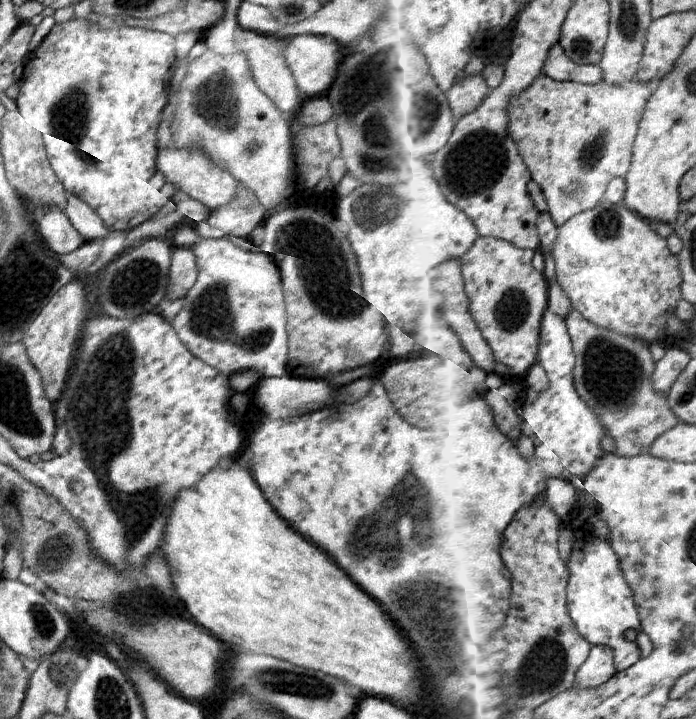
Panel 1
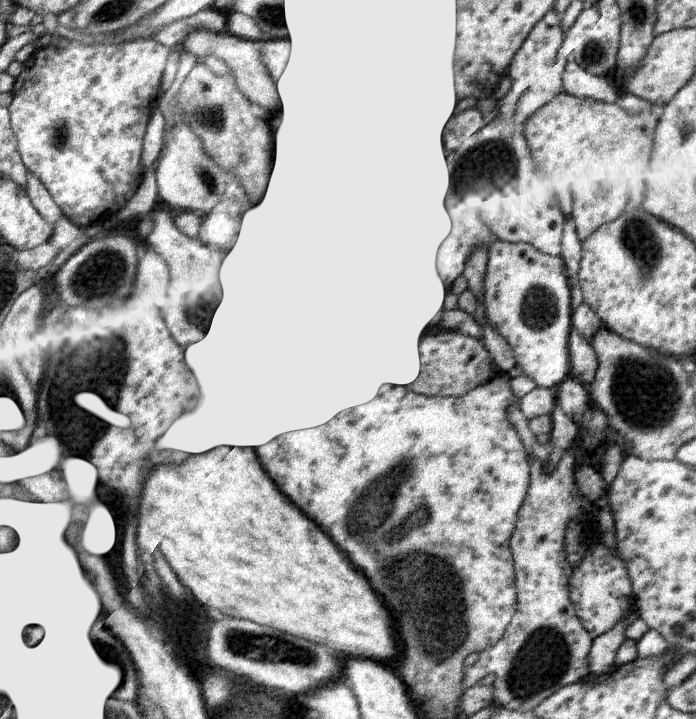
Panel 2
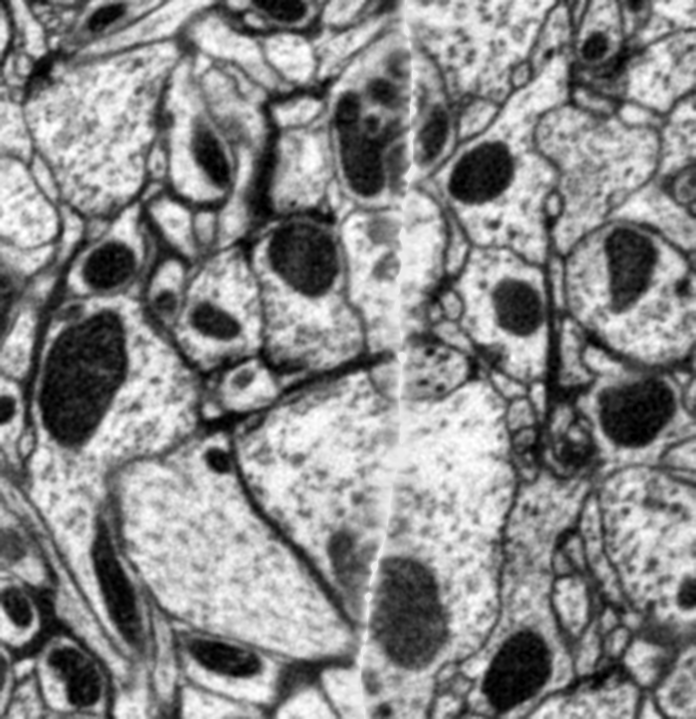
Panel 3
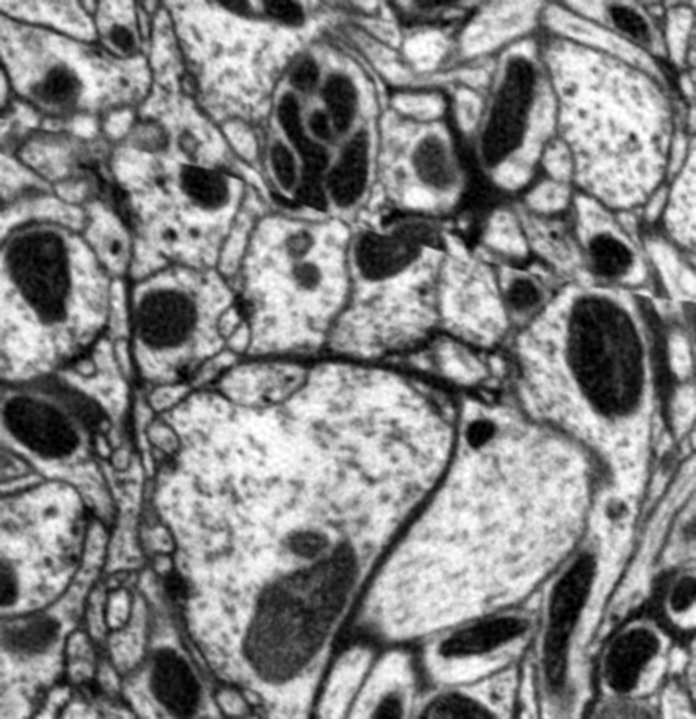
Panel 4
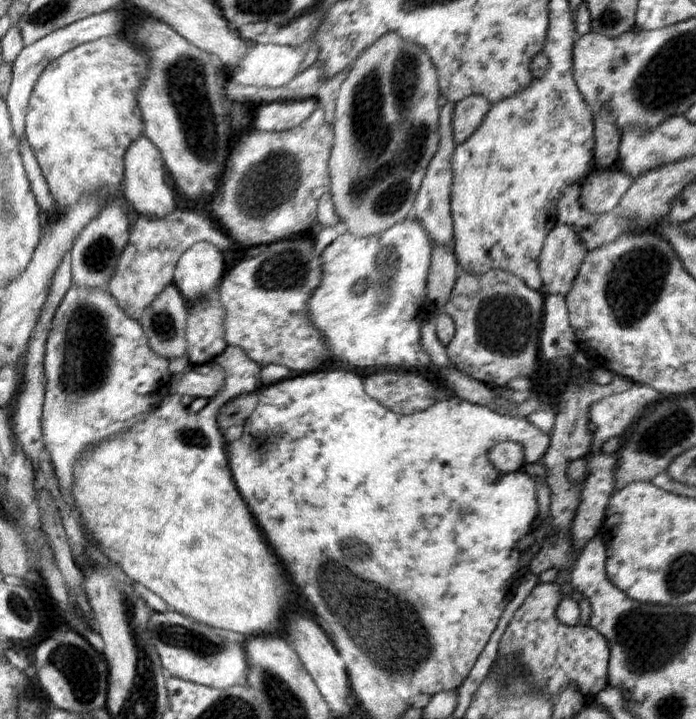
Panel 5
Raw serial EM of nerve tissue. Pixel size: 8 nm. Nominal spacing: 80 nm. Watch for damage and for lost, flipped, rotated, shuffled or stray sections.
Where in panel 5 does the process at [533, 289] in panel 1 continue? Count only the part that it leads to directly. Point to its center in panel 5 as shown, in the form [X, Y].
[499, 323]

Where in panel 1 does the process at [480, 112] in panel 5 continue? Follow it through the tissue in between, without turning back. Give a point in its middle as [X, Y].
[464, 99]

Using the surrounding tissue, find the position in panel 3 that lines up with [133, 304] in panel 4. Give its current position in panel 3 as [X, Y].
[541, 294]

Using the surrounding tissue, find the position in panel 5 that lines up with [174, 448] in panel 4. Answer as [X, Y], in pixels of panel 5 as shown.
[503, 459]

